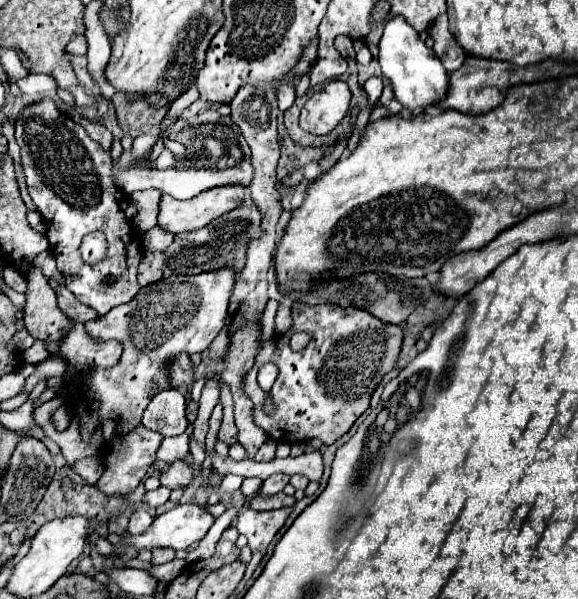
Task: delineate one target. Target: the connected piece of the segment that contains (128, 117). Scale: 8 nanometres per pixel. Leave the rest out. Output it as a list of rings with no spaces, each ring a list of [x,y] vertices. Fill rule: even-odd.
[[[118,92],[114,94],[112,104],[116,108],[118,122],[132,130],[138,130],[144,124],[160,124],[168,112],[168,106],[162,106],[162,110],[154,112],[154,106],[150,106],[150,102],[146,102],[146,98],[136,98],[134,102],[130,102],[130,98],[126,98],[126,94],[118,94]]]

